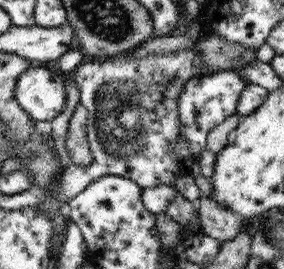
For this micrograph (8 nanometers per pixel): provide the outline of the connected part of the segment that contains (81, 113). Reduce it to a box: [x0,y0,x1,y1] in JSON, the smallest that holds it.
[67,104,93,166]

